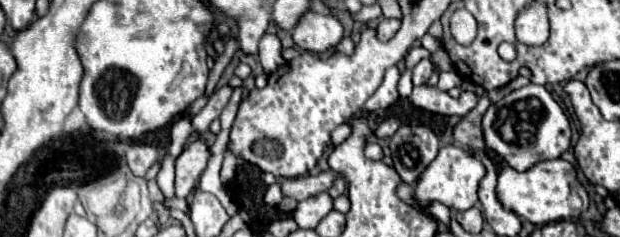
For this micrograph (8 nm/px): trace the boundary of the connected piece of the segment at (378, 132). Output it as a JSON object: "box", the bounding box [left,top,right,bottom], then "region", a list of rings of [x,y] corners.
{"box":[375,117,399,139],"region":[[[391,117],[391,119],[385,119],[383,123],[379,123],[377,125],[377,129],[375,129],[375,137],[379,137],[379,139],[383,139],[383,137],[391,137],[391,135],[395,135],[395,131],[399,129],[399,119],[395,119],[395,117]]]}

